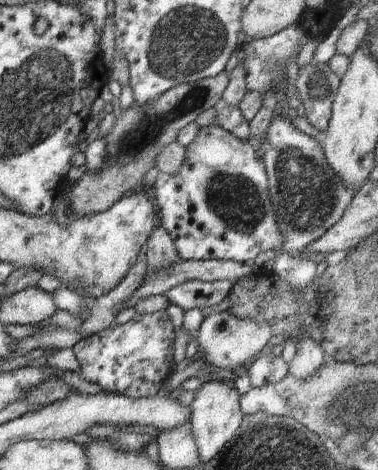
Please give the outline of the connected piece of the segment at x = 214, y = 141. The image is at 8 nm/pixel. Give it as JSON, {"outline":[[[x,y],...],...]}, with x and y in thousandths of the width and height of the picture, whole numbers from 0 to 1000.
{"outline":[[[556,266],[529,272],[529,277],[516,285],[511,300],[492,313],[489,338],[481,347],[479,360],[460,370],[421,366],[410,387],[397,396],[397,409],[407,423],[410,449],[418,460],[418,481],[426,481],[434,489],[439,489],[439,494],[450,500],[450,506],[460,511],[468,538],[474,540],[474,553],[516,555],[587,551],[667,560],[683,540],[741,530],[751,519],[749,502],[730,464],[730,453],[720,443],[720,432],[714,430],[712,383],[690,336],[680,330],[675,315],[664,309],[659,298],[632,296],[590,270]]]}

